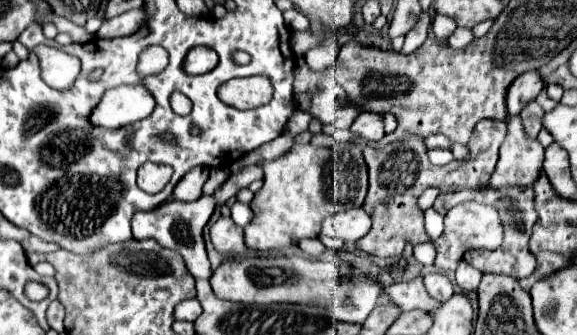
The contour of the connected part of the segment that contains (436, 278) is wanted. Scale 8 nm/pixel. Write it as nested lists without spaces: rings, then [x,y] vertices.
[[[428,273],[424,277],[424,287],[434,299],[438,299],[442,303],[448,301],[448,297],[452,297],[452,293],[454,293],[454,287],[452,287],[450,279],[442,273]]]

